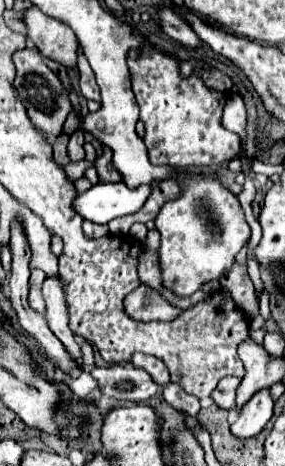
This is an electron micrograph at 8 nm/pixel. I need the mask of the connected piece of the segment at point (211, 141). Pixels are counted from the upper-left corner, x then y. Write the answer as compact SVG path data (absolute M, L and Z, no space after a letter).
M143 43L143 53L135 53L131 49L131 57L127 57L127 67L131 69L131 89L137 97L137 105L141 109L139 119L145 123L145 145L149 151L149 159L153 165L171 165L171 167L209 167L231 161L241 151L241 139L237 133L225 129L221 125L223 107L227 103L227 93L211 89L205 85L199 73L191 73L183 77L179 71L179 59L175 55L163 53L155 49L151 43Z

